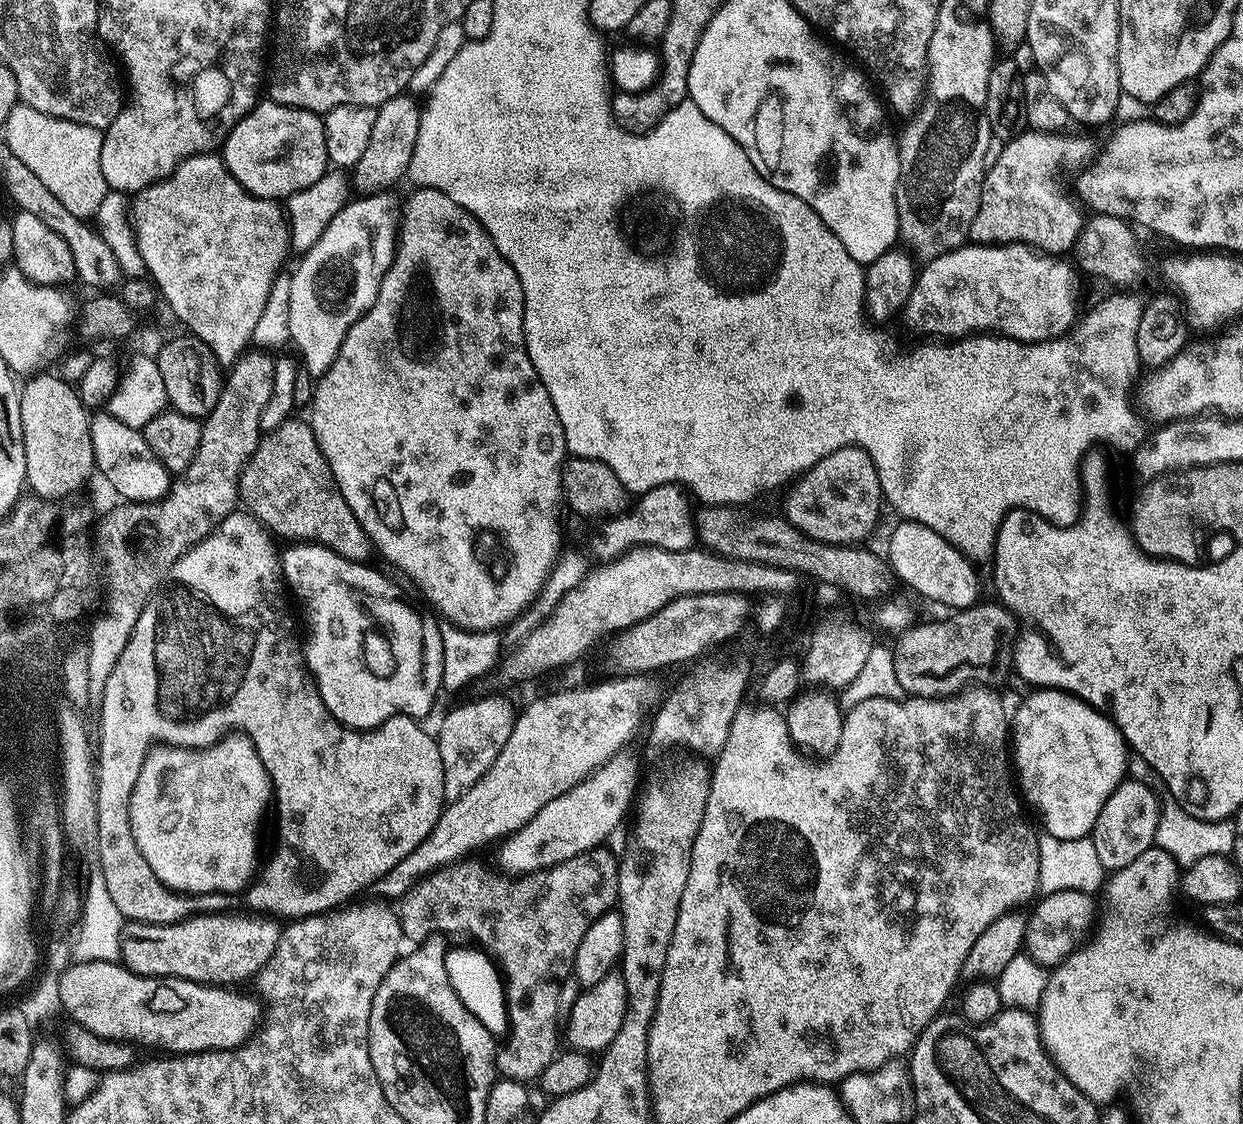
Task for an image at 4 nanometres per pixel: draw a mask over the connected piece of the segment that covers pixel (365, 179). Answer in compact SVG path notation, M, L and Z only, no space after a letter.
M401 94L390 98L376 109L370 142L366 145L362 158L358 158L358 162L350 170L352 184L360 196L373 196L395 189L395 184L407 177L410 158L414 154L414 142L418 142L421 109L421 105L415 104L411 99L415 100L411 95Z

